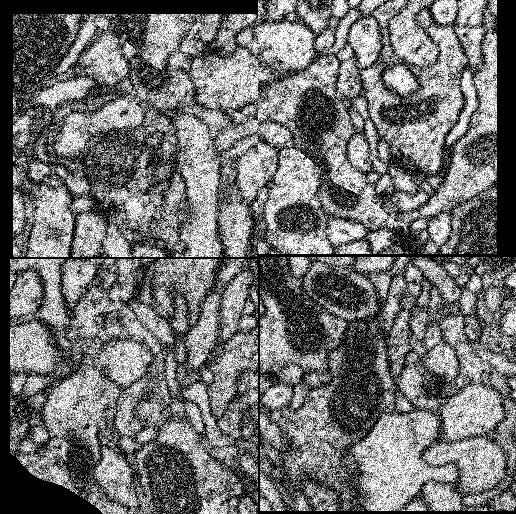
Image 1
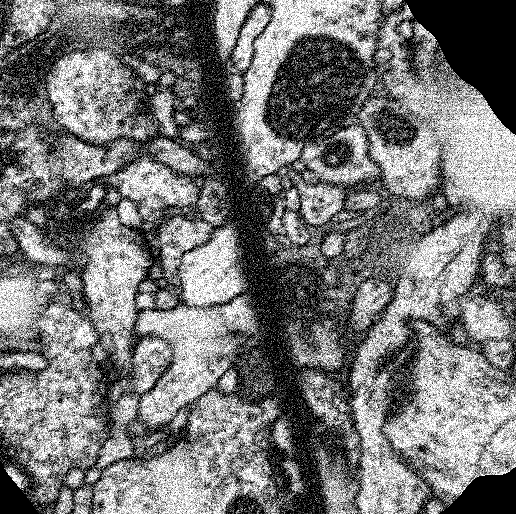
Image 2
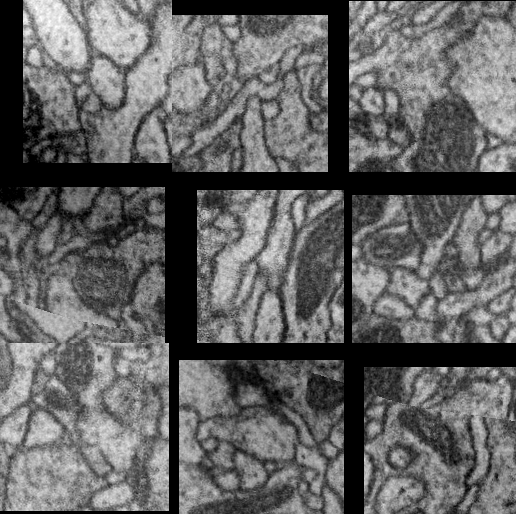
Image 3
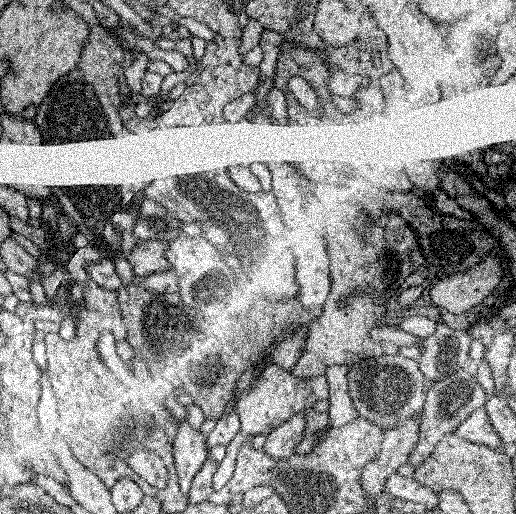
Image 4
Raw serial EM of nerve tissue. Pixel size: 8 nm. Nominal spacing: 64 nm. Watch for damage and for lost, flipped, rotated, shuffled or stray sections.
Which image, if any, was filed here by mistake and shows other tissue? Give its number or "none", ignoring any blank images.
2

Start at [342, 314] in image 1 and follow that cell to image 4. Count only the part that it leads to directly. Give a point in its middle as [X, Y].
[154, 222]

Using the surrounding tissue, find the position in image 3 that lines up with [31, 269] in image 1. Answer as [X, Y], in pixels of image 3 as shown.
[107, 120]

